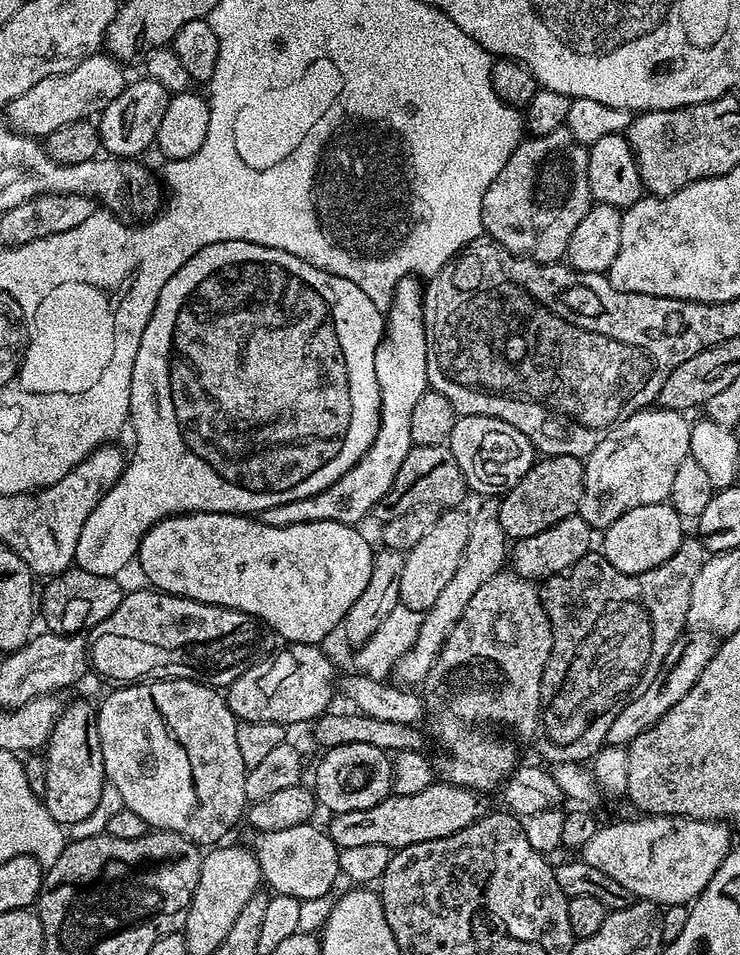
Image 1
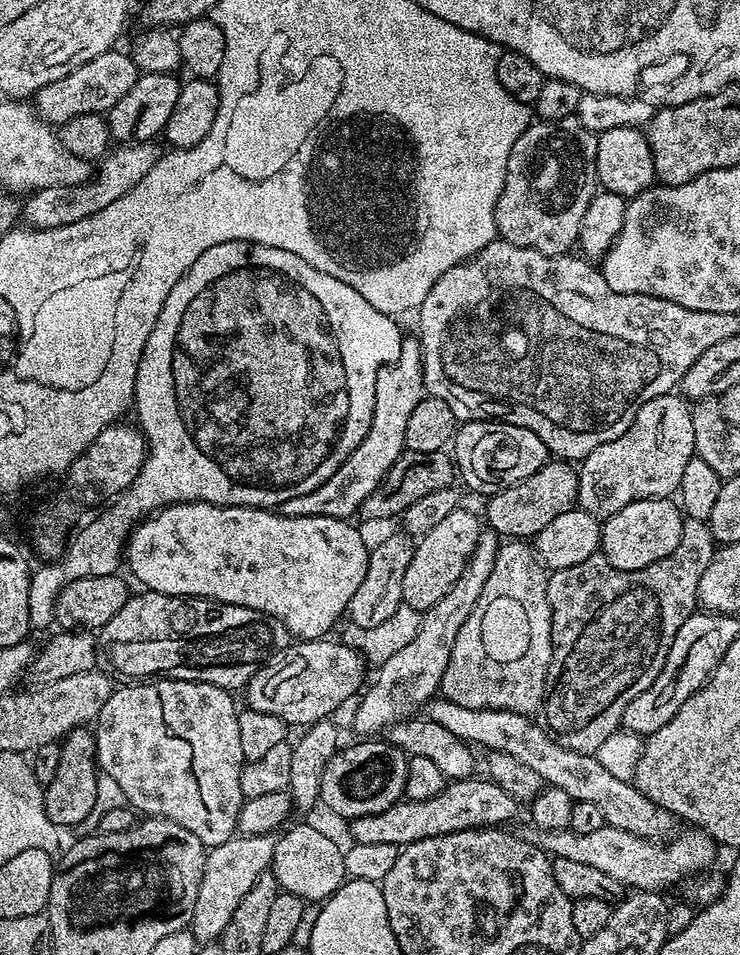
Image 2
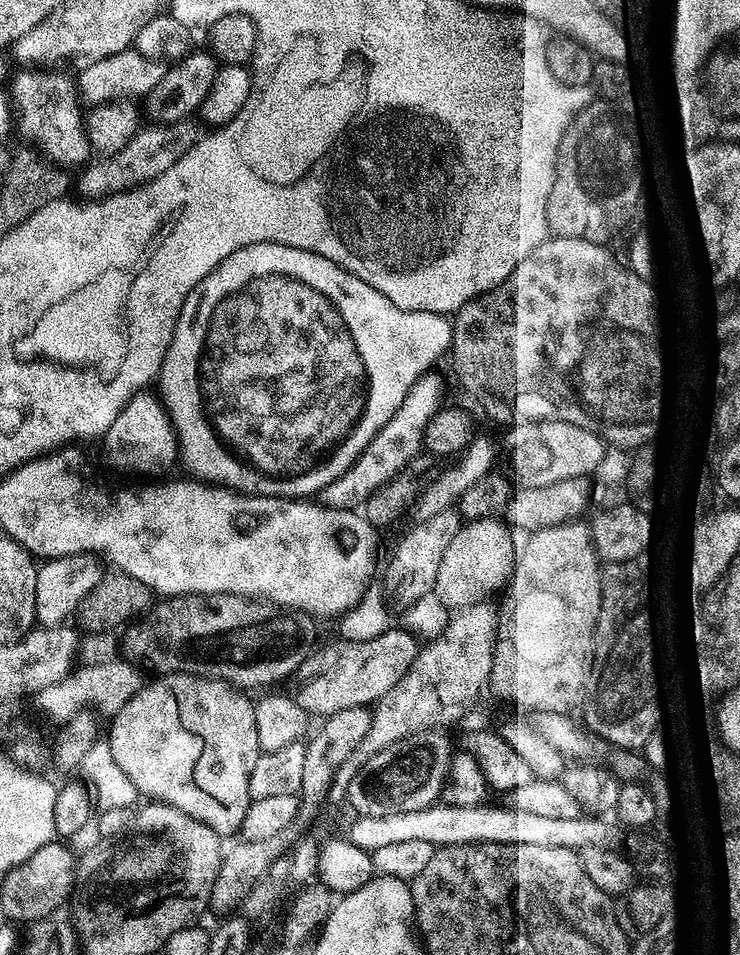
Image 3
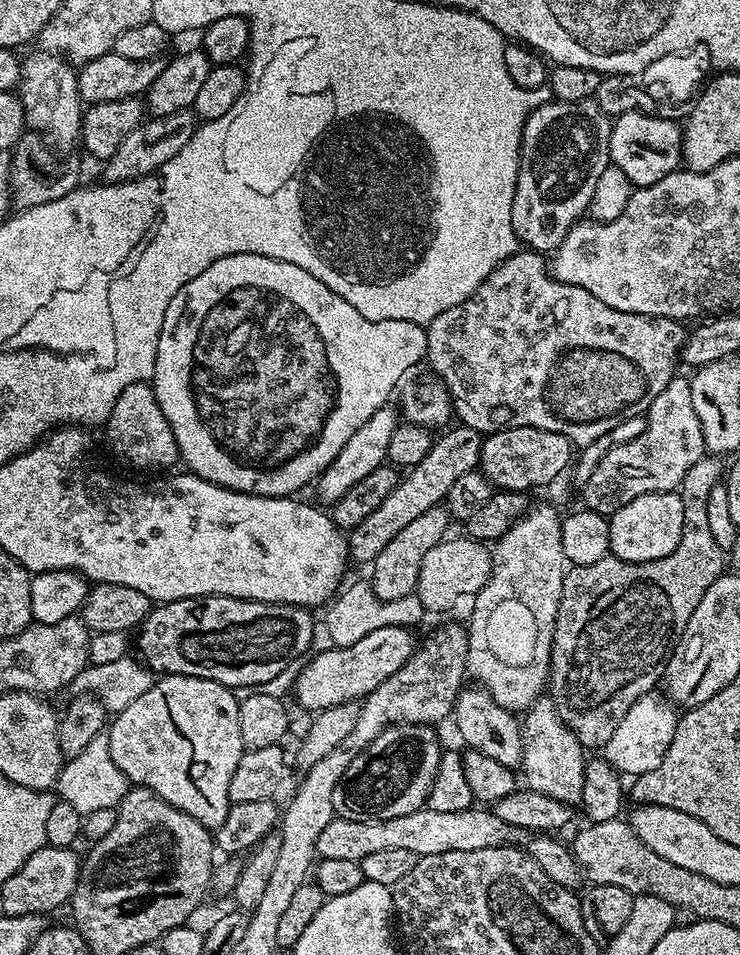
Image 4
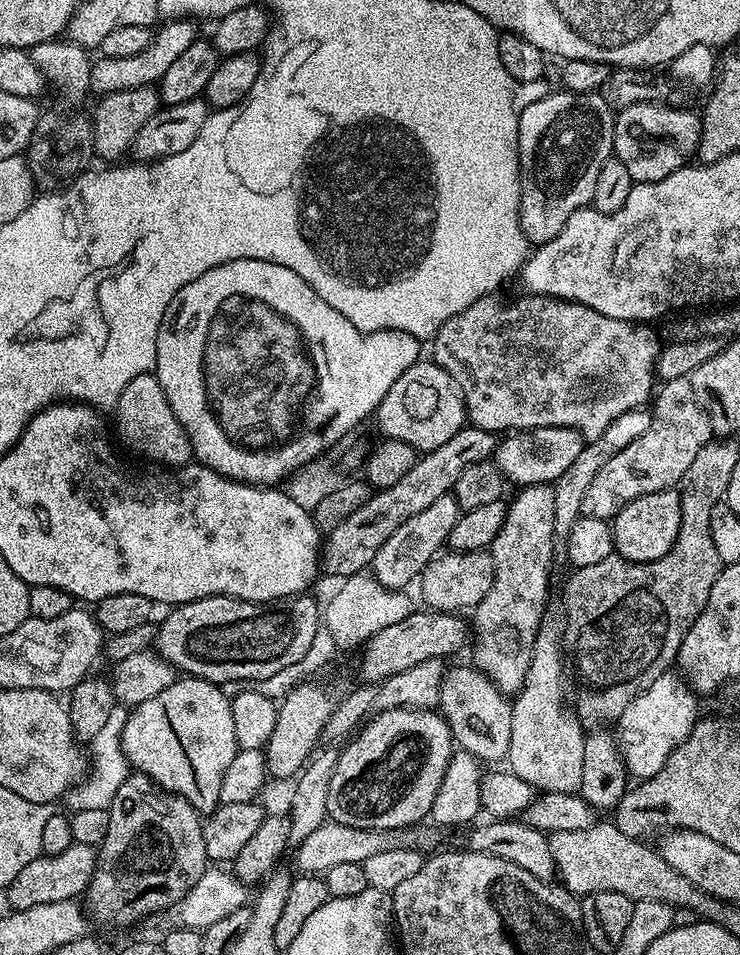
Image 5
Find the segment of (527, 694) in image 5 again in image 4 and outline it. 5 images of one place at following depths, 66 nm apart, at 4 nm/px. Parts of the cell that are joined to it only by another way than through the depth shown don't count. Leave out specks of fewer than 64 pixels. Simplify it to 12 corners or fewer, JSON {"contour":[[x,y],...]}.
{"contour":[[552,704],[522,724],[527,787],[582,798],[584,745]]}

